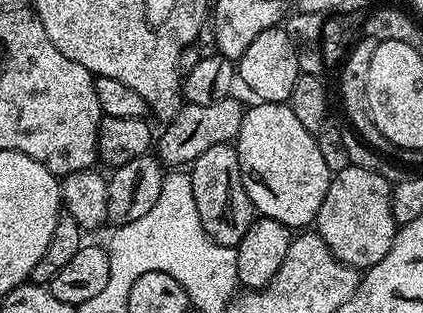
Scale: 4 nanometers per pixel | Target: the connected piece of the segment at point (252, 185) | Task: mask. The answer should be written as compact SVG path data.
M253 102L253 107L249 106L245 110L242 117L242 125L238 129L234 146L238 153L238 165L240 166L240 176L244 179L244 185L248 188L248 195L252 199L253 208L263 218L273 219L274 221L282 221L282 225L286 225L290 229L304 229L309 225L315 224L318 209L322 209L322 201L326 197L326 189L330 189L334 173L326 165L326 157L322 157L322 149L318 149L316 144L316 135L306 129L306 125L302 125L302 121L298 121L298 117L294 117L294 109L289 107L287 103L261 103Z

